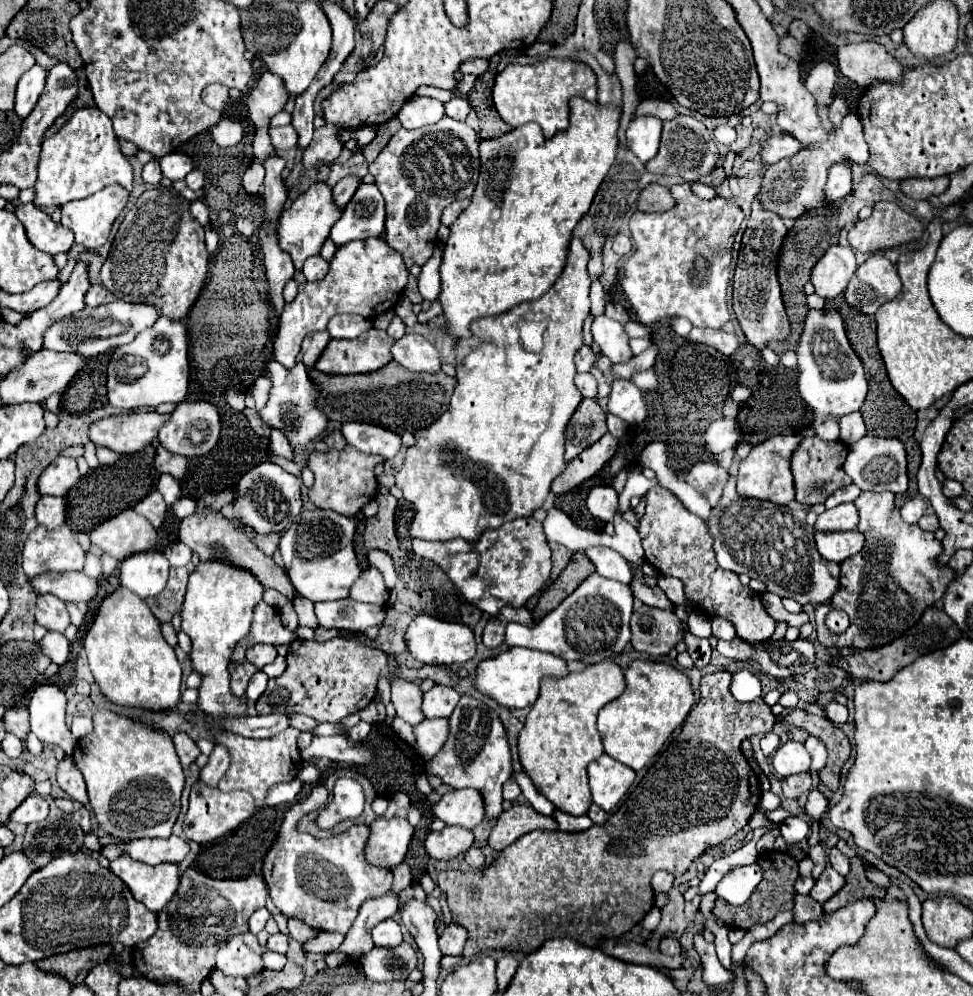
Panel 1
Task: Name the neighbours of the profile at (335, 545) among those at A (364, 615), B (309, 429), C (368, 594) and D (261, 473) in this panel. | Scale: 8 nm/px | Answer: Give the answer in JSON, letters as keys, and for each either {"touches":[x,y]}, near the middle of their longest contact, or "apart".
{"A":{"touches":[331,600]},"B":"apart","C":{"touches":[354,582]},"D":{"touches":[291,521]}}

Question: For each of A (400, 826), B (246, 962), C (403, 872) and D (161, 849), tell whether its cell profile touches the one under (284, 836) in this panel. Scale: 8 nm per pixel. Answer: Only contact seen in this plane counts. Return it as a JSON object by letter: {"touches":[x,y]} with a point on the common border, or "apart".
{"A":{"touches":[366,856]},"B":"apart","C":{"touches":[392,880]},"D":"apart"}

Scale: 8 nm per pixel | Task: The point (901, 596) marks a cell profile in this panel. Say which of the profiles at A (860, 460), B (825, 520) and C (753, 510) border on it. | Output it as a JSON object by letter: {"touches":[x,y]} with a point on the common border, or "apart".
{"A":{"touches":[879,491]},"B":{"touches":[858,514]},"C":{"touches":[836,592]}}

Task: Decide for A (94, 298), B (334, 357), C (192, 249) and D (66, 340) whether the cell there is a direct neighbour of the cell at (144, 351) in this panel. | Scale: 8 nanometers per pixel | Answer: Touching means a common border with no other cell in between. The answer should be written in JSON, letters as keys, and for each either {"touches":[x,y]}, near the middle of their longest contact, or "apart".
{"A":"apart","B":"apart","C":{"touches":[171,319]},"D":{"touches":[135,335]}}

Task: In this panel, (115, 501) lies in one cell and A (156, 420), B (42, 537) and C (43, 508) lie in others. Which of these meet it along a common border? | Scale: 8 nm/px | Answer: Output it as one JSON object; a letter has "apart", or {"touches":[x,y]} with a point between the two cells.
{"A":{"touches":[138,450]},"B":{"touches":[70,528]},"C":{"touches":[64,510]}}

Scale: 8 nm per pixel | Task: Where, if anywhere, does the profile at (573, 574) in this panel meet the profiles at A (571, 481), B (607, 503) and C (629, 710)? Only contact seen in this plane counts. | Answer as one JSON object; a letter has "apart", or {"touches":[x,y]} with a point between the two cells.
{"A":"apart","B":"apart","C":"apart"}

